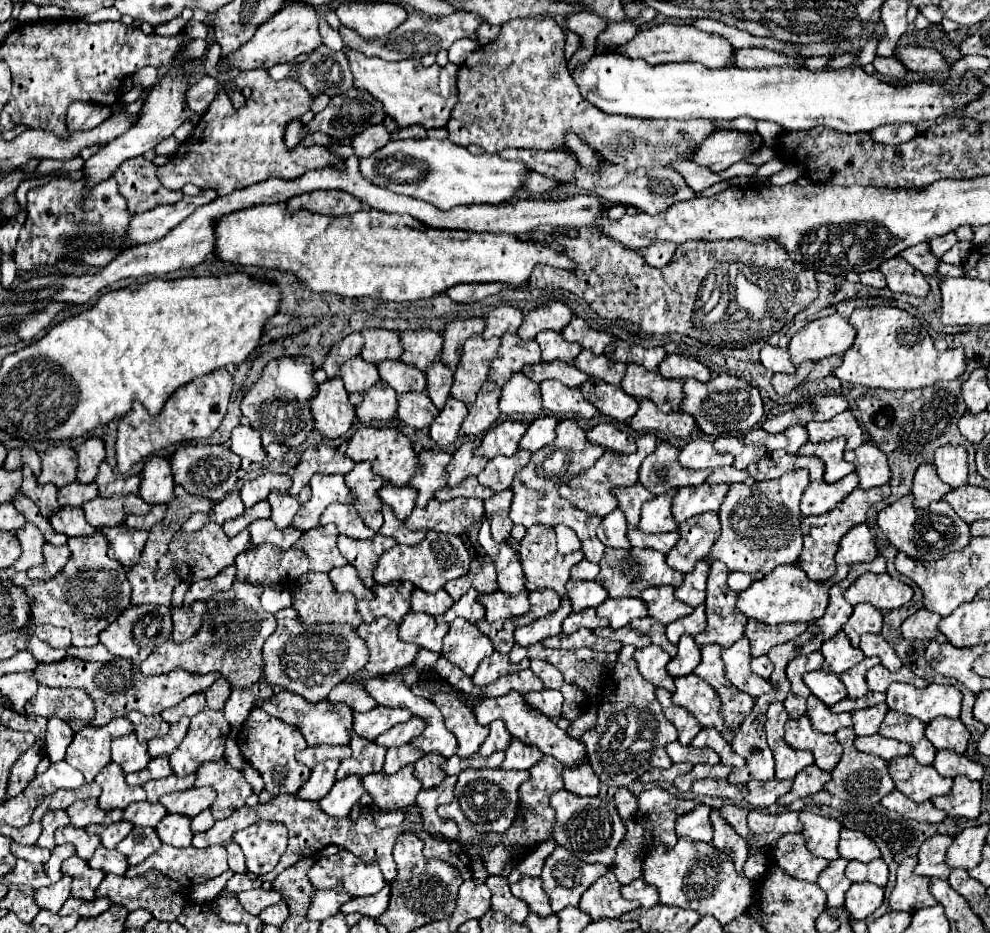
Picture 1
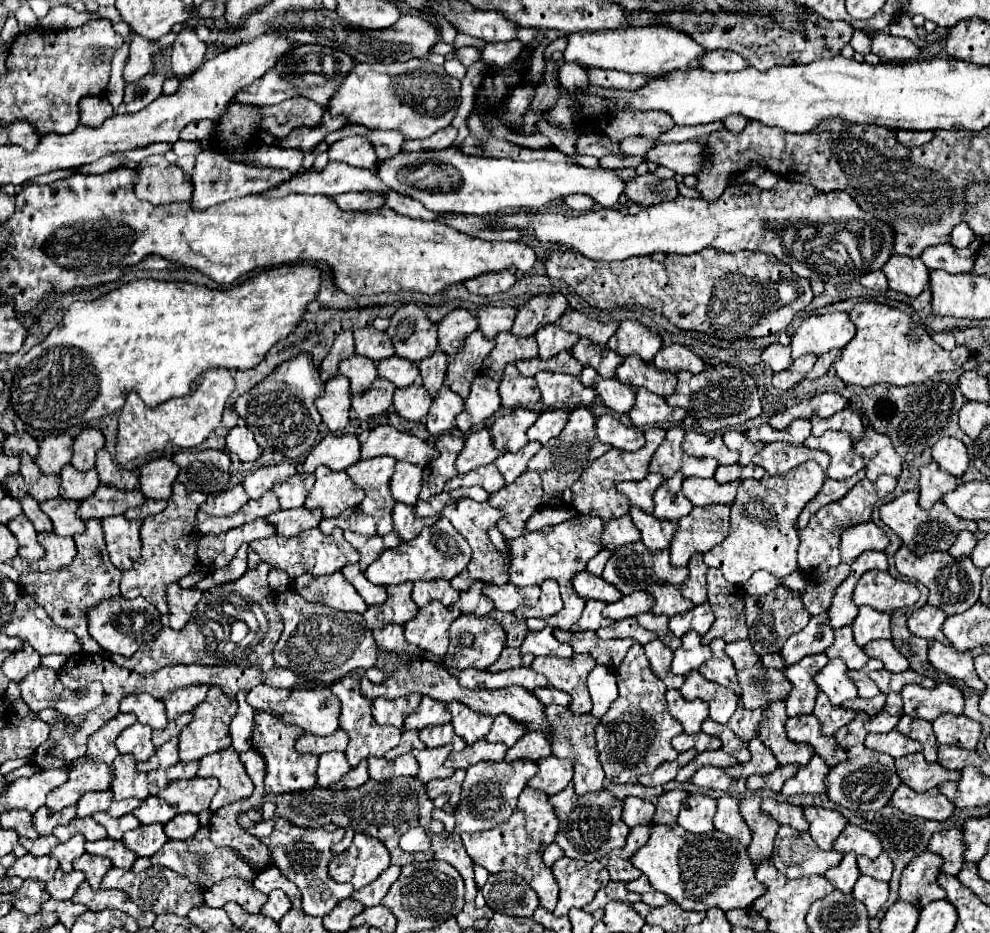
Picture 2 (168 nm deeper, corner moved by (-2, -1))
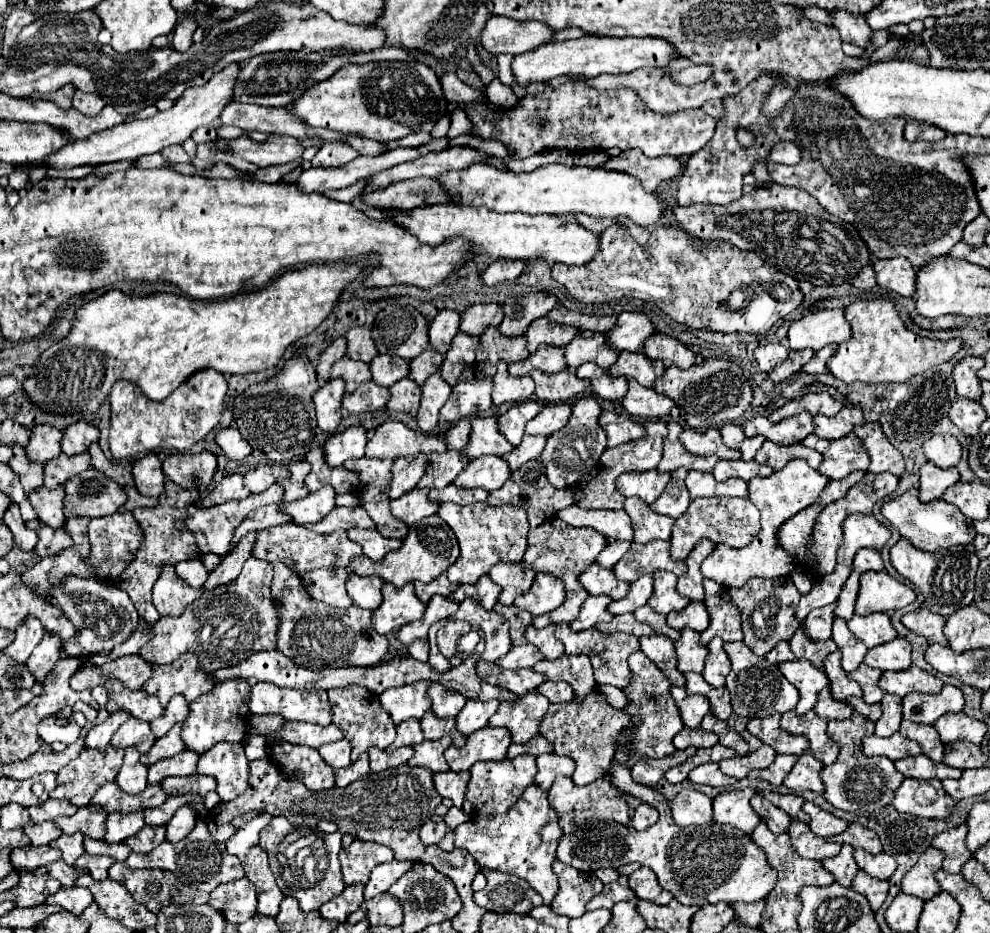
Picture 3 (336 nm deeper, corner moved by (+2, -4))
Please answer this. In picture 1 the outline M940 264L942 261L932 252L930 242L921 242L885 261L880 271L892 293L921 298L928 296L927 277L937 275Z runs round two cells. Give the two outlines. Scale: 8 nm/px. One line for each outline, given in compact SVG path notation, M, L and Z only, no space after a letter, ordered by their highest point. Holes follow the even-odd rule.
M921 242L918 245L908 247L908 249L898 253L898 256L906 259L926 277L937 275L937 270L942 264L940 257L932 252L930 242Z
M895 256L885 261L880 271L892 293L907 293L919 298L928 296L930 286L927 277L903 257Z

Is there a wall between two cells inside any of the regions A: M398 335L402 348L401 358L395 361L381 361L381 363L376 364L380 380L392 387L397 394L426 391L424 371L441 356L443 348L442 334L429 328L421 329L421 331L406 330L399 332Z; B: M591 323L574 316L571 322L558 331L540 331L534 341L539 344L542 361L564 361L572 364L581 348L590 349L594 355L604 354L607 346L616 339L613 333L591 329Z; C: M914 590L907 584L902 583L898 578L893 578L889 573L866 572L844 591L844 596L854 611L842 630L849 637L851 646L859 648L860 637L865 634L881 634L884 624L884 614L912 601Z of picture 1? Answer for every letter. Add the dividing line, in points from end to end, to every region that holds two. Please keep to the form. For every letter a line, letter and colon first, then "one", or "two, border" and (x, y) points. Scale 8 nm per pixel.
A: two, border (399, 360), (411, 363), (423, 372)
B: two, border (560, 332), (567, 340), (574, 341), (582, 347)
C: two, border (854, 606), (861, 602), (869, 602), (884, 613)

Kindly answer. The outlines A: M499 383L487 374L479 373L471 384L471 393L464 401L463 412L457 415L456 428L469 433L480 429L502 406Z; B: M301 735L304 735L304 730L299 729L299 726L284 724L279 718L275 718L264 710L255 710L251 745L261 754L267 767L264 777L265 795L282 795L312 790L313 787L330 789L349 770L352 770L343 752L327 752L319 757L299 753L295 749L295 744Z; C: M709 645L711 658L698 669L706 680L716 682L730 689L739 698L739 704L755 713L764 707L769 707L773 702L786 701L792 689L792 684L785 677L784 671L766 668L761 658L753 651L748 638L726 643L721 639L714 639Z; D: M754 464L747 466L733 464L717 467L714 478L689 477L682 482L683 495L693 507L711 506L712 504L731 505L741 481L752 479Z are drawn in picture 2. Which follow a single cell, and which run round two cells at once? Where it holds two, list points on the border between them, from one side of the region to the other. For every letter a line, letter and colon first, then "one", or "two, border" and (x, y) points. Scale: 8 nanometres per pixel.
A: one
B: two, border (318, 757), (315, 771), (316, 786)
C: two, border (726, 643), (723, 648), (735, 670), (739, 697)
D: two, border (713, 479), (719, 483), (727, 483), (735, 479), (740, 481)

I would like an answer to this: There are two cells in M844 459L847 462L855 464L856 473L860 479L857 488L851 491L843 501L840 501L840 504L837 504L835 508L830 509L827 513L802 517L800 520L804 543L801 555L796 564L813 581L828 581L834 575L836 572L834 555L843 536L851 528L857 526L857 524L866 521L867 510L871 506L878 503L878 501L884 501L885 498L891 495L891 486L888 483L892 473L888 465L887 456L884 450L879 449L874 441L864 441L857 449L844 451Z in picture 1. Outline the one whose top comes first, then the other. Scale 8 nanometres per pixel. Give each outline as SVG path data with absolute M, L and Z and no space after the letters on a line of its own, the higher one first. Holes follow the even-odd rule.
M864 441L857 449L844 451L844 459L855 464L859 487L872 489L889 483L892 473L887 456L874 441Z
M889 484L873 487L872 489L863 489L857 486L854 491L851 491L840 504L835 508L830 509L822 515L802 517L800 520L800 528L803 534L803 549L797 565L805 571L807 577L813 581L828 581L828 579L836 572L836 560L834 560L835 552L839 547L839 543L843 536L846 535L851 528L857 524L866 521L867 510L871 506L884 501L890 497L891 486Z

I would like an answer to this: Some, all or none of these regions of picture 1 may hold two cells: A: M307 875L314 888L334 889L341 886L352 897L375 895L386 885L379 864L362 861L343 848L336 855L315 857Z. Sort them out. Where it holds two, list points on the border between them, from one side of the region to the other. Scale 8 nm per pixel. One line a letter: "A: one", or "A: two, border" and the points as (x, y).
A: one

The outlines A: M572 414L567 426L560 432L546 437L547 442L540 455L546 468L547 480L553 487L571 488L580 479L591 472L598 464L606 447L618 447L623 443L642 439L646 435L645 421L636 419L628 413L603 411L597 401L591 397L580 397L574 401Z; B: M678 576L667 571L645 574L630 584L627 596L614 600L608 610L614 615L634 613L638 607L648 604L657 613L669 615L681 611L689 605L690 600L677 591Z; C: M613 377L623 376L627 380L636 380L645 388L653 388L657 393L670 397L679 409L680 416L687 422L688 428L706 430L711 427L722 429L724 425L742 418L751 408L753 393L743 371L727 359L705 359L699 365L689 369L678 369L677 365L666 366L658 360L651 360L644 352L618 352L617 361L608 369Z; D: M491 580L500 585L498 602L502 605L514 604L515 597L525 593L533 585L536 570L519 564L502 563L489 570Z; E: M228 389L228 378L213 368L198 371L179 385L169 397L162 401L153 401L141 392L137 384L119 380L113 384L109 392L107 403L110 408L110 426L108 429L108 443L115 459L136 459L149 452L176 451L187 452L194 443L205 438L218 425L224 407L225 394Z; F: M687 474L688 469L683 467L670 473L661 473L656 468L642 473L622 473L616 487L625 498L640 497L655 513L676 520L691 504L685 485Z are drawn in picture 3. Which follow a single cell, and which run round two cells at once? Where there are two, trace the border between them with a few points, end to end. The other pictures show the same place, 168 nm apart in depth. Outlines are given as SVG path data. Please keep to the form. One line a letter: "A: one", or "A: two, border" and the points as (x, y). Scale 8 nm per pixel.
A: two, border (601, 411), (598, 417), (598, 424), (605, 434), (606, 446)
B: two, border (652, 574), (653, 588), (648, 598), (648, 603)
C: two, border (666, 366), (662, 374), (652, 385), (653, 387)
D: one
E: one
F: two, border (670, 473), (666, 485), (650, 505)

